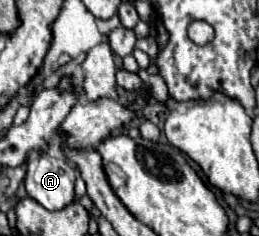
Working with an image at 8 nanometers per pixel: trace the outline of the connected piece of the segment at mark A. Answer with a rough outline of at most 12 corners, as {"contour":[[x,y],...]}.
{"contour":[[48,152],[28,158],[26,190],[48,210],[74,202],[76,170]]}

